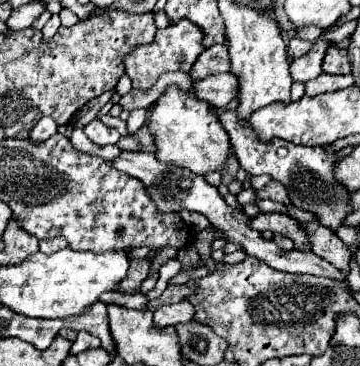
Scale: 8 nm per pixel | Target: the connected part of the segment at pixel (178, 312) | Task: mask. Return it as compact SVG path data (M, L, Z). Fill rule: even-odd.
M183 300L183 302L161 306L159 310L155 310L153 322L155 322L155 326L161 326L161 328L177 326L181 322L191 322L193 314L195 314L195 308L191 306L191 302Z

